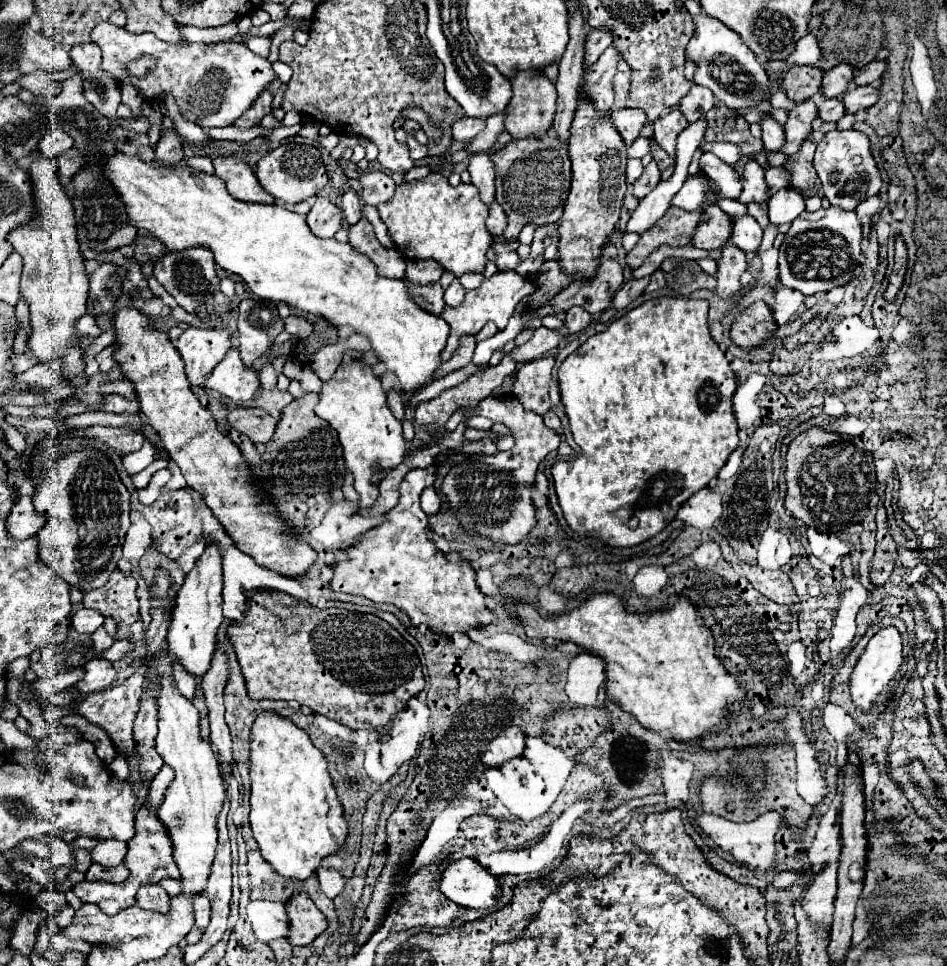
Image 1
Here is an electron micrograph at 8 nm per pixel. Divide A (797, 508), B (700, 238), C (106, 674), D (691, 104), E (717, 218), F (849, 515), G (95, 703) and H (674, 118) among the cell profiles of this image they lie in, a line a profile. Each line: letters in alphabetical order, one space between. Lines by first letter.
A F
B E
C
D
G
H

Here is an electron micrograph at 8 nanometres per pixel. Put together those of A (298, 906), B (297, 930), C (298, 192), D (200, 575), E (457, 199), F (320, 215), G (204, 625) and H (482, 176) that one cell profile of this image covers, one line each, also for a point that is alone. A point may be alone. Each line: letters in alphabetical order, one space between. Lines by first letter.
A B
C
D G
E
F
H

